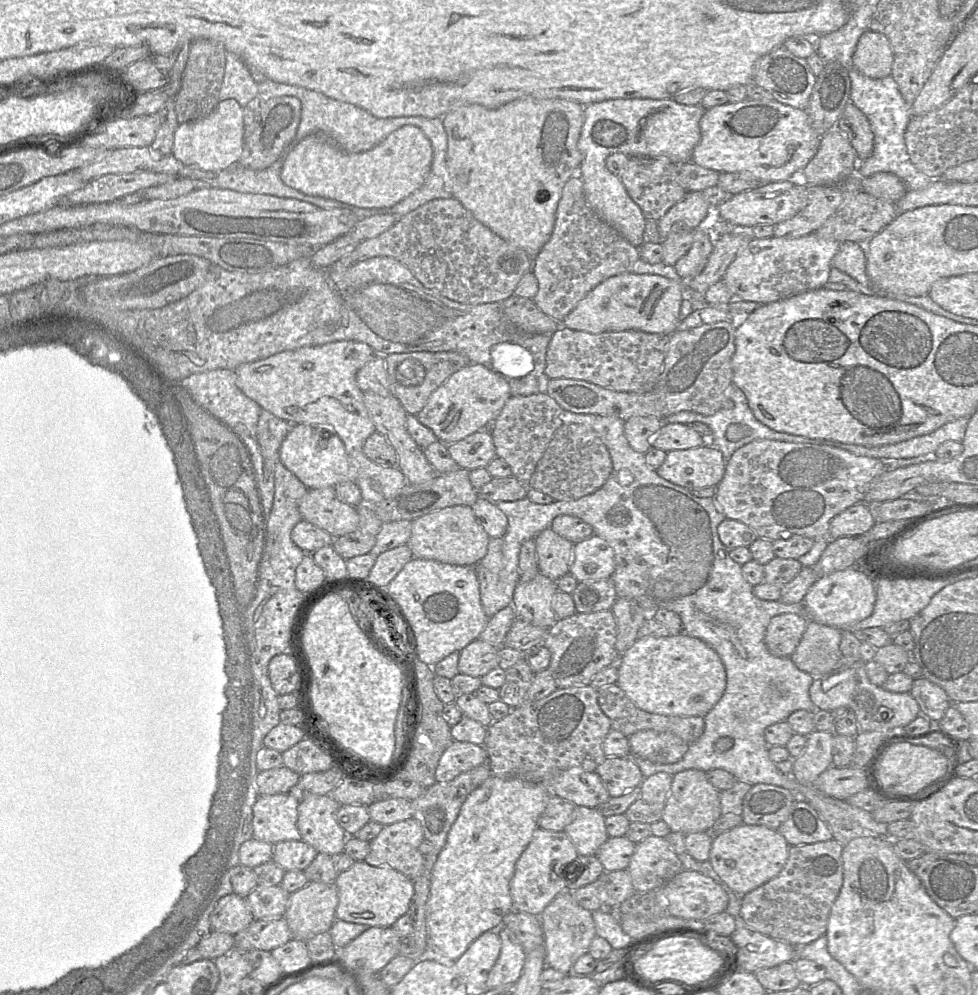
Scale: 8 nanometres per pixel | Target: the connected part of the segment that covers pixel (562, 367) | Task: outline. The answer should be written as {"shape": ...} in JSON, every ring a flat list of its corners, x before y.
{"shape":[[559,326,547,348,545,374,549,379,584,380,618,392,647,392,662,373,669,341,667,334,644,331,592,334]]}

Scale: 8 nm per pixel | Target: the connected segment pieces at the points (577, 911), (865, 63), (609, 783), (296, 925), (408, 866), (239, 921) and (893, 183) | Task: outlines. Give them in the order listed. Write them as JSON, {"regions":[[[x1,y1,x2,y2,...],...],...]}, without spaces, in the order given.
{"regions":[[[564,891,546,906,539,919,544,934,546,967,566,975,572,973,574,963,580,956,589,953,590,944,597,935,592,912,581,907,571,891]],[[865,31,853,53,853,66,872,79,891,75,894,55,889,39,880,32]],[[606,757,595,772,602,779,609,795,619,797,639,786,644,776,634,758]],[[309,882,289,897,284,917,293,939,307,941,330,931,335,921,338,891,335,883]],[[414,817,386,825,370,842,370,852,364,861,372,866,389,866,413,880,424,874,424,855,419,851,424,839,422,826]],[[232,893,218,902,211,916,211,928,212,931,235,936,253,921,254,917,246,903,246,898]],[[878,172,861,178,861,189,876,198,893,203,899,201,907,192,904,182,888,172]]]}

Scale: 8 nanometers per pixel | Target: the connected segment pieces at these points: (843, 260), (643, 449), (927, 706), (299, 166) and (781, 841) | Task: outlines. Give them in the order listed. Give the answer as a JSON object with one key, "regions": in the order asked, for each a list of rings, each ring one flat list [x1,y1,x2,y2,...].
{"regions":[[[842,242,832,259,832,267,848,274,865,287,874,288,866,273,866,256,857,242]],[[634,416,624,423,624,434,630,446,637,452,646,454,651,448,651,440,660,430,665,419,655,416]],[[924,677,913,681,910,694,920,707,920,715,924,715,935,724,941,721,952,703,940,686]],[[404,125,374,148,362,153,347,153,319,135,310,135,295,143,289,150,280,172,287,186,301,193,333,199,359,208,391,207,422,186,432,165,433,149,424,132,414,125]],[[740,824,713,836,709,861,719,878,739,895,745,895,776,877,789,857,790,845,777,830,764,825]]]}

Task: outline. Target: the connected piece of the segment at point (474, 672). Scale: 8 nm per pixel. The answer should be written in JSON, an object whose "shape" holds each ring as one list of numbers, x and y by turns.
{"shape":[[480,639,472,641,460,651,459,673,482,678,499,667,500,647]]}

